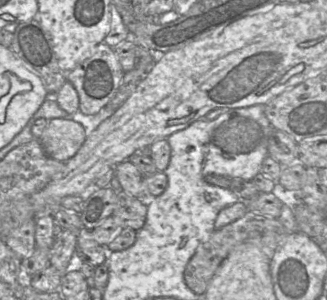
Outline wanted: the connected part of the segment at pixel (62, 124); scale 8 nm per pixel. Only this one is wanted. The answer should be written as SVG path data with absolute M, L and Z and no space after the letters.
M52 118L48 120L38 141L49 157L66 162L77 153L86 137L83 126L76 121Z

